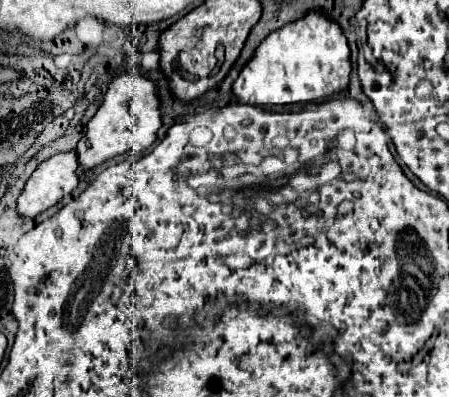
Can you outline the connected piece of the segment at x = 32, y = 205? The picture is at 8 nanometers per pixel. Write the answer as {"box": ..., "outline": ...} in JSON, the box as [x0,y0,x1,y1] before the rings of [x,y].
{"box":[17,152,79,218],"outline":[[[61,152],[41,162],[29,176],[17,200],[17,214],[23,218],[35,218],[37,214],[69,196],[79,184],[75,174],[77,166],[79,164],[75,152]]]}

